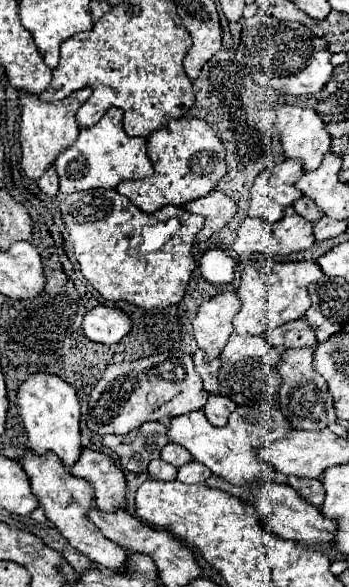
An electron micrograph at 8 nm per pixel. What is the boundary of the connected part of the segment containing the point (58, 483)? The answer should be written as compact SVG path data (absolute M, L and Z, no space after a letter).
M28 451L26 457L22 459L22 467L30 477L32 483L32 493L38 497L40 507L44 509L46 517L56 525L56 529L68 539L68 543L72 547L76 547L80 553L84 553L90 561L106 567L106 569L114 569L114 571L122 571L122 563L126 563L126 549L122 549L120 545L108 541L100 529L88 519L88 511L96 507L94 503L94 489L90 487L88 481L74 477L70 471L66 471L66 467L58 461L56 455L42 455L38 457L36 453Z

